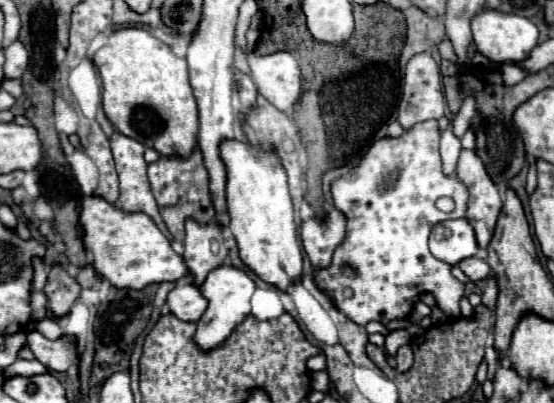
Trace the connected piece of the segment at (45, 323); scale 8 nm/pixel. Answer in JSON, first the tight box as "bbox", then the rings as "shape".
{"bbox":[29,317,65,339],"shape":[[[47,317],[43,321],[37,321],[37,323],[29,323],[29,325],[35,325],[35,329],[39,333],[43,333],[47,339],[61,339],[65,335],[63,329],[57,325],[57,321],[51,319],[51,317]]]}

